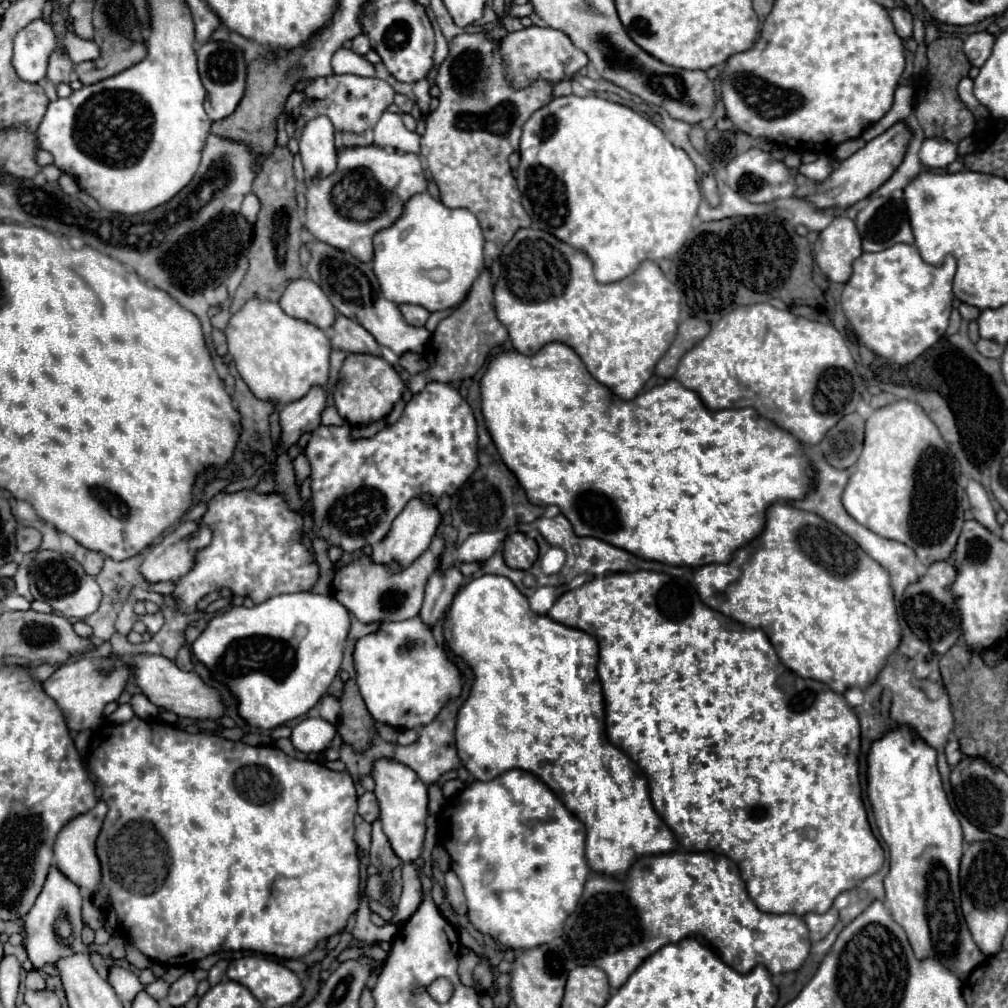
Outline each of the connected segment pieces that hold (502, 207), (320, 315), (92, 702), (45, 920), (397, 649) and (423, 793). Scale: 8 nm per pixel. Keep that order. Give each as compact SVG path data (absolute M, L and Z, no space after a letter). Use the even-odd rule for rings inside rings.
M480 30L476 34L460 34L450 42L450 52L438 68L436 84L440 88L440 106L436 112L426 116L426 132L422 136L422 158L428 162L428 170L440 188L440 200L448 208L466 208L470 210L482 226L486 238L486 268L490 270L492 262L502 254L502 248L512 240L516 230L530 228L530 216L520 204L520 192L508 156L518 150L522 126L526 120L542 106L552 100L552 84L546 80L536 80L526 88L512 88L506 80L504 58L500 52L500 42L490 38L490 32Z
M294 280L294 284L290 284L290 288L284 292L280 308L288 316L310 322L322 330L330 328L336 316L328 296L312 280Z
M82 658L74 664L64 664L60 666L44 684L44 692L56 700L60 706L66 724L70 726L72 732L82 732L100 726L102 722L102 710L106 704L118 700L126 686L128 672L114 660L110 658ZM102 670L110 670L108 674L102 674Z
M56 866L50 868L50 876L46 878L46 884L34 904L34 908L24 916L24 928L26 928L26 952L28 958L32 960L36 970L42 970L46 964L56 964L60 958L84 952L90 952L90 946L86 946L80 938L82 932L82 916L80 916L80 908L82 908L82 892L76 884L72 884L70 880L66 880L66 876L62 876L62 872L58 872ZM66 918L72 926L70 936L68 938L60 938L56 934L56 920Z
M420 616L400 620L400 622L382 622L382 626L360 638L354 648L354 664L356 664L356 682L360 686L360 694L368 706L368 712L382 724L388 724L396 730L422 728L430 724L440 710L454 698L462 694L464 676L448 658L448 652L434 640L432 628L422 622Z
M378 760L372 772L376 780L374 794L380 806L380 820L384 832L396 852L396 856L404 862L414 862L422 856L424 836L426 836L426 818L428 818L428 788L422 780L418 780L416 772L410 772L404 764L394 760Z

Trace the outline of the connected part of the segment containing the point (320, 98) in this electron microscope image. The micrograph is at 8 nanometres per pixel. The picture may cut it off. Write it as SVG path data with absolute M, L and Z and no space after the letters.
M326 76L326 78L314 78L304 88L304 100L300 106L300 116L294 120L296 128L304 128L308 120L316 116L328 116L336 130L340 132L354 132L364 134L376 126L386 106L394 102L394 90L384 80L378 78L362 78L362 76Z

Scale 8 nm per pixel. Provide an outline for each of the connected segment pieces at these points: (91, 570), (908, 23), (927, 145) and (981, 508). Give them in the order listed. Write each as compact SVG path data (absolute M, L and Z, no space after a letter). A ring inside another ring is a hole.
M78 546L78 550L74 552L74 558L82 564L84 572L90 576L98 576L102 566L104 566L104 556L100 552L92 552L92 550L82 548L82 546Z
M894 8L892 10L892 20L894 20L894 26L896 26L896 34L902 38L902 40L908 40L912 38L912 14L904 8Z
M926 138L920 148L920 162L928 168L946 168L958 158L958 146L942 138Z
M970 482L968 488L968 500L970 500L970 510L974 514L974 520L978 520L984 528L988 528L990 532L998 532L1000 526L996 522L996 512L992 508L992 502L986 494L986 490L982 488L982 484L978 482Z

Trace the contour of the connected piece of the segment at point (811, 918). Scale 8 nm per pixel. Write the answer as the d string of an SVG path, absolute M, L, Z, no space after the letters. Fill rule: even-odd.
M830 908L824 914L806 914L804 916L808 928L810 928L810 938L812 942L818 942L822 938L828 936L828 932L834 928L834 924L838 922L838 910Z

